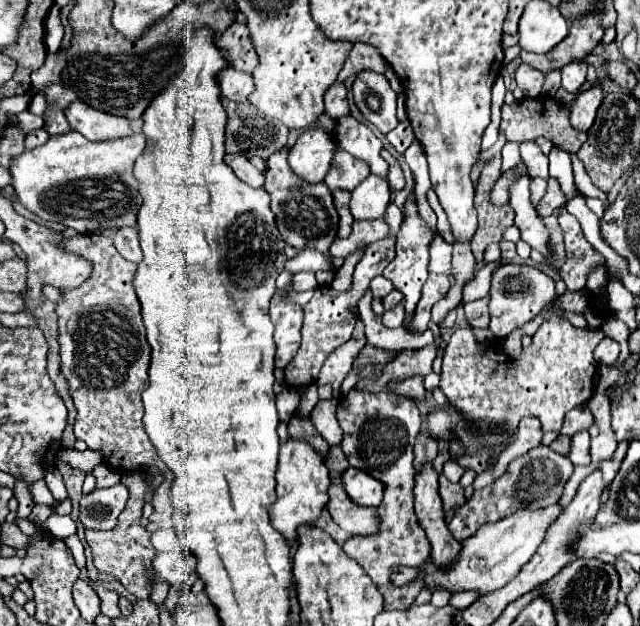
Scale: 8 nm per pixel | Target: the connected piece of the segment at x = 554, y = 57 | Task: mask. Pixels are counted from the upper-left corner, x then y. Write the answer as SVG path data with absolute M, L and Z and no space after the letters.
M586 16L570 26L568 36L554 46L548 54L534 54L534 52L522 52L522 62L534 66L536 70L548 74L552 70L560 70L562 66L574 62L574 60L586 60L586 56L600 44L604 36L604 30L598 26L598 18Z

